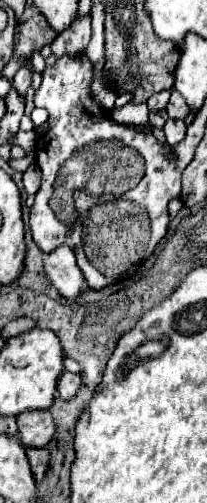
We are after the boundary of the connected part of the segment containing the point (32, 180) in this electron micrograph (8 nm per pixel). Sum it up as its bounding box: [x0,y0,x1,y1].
[22,164,40,194]

